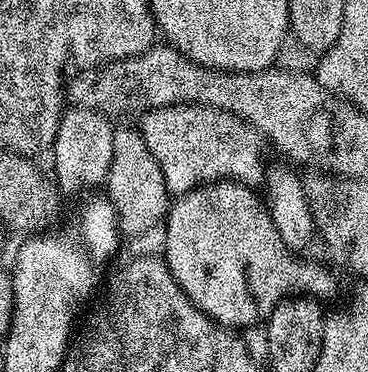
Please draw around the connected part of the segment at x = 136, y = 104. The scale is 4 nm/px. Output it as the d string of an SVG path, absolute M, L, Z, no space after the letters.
M156 43L140 55L99 65L96 70L98 101L92 101L90 107L99 113L116 117L116 114L120 115L132 111L142 113L148 109L161 109L170 105L210 106L245 121L251 128L258 130L263 138L268 141L270 139L277 149L288 158L304 165L311 165L311 167L317 166L318 101L329 96L329 93L311 72L308 74L292 69L278 68L271 67L260 72L236 72L234 70L208 68L188 59L185 53L168 43Z

